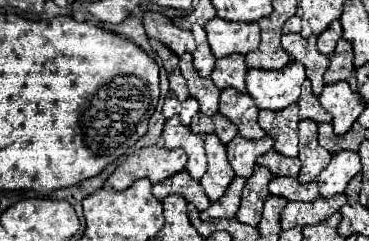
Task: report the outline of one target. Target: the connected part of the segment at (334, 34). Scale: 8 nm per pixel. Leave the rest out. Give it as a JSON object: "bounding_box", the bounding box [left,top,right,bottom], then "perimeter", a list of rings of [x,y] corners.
{"bounding_box":[318,21,342,55],"perimeter":[[[334,21],[334,23],[318,37],[318,51],[324,53],[324,55],[332,55],[340,37],[342,37],[340,21]]]}

